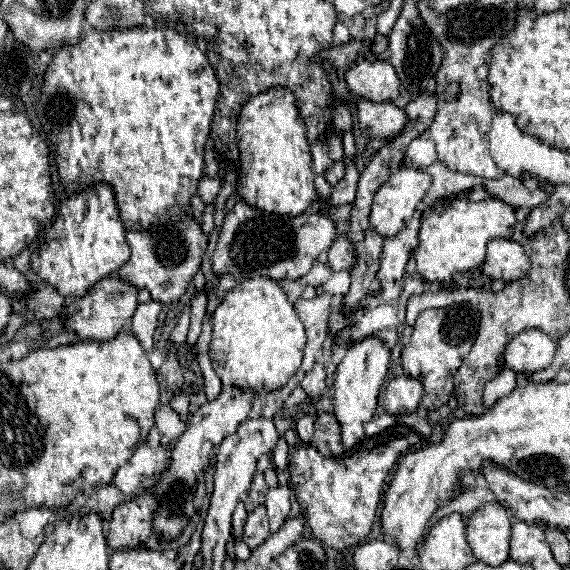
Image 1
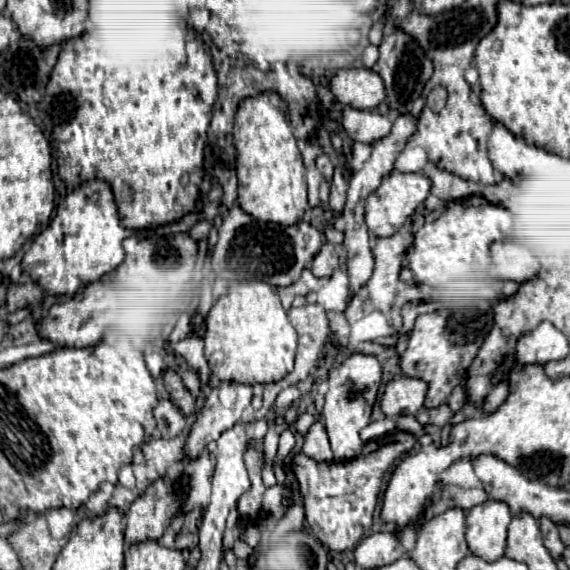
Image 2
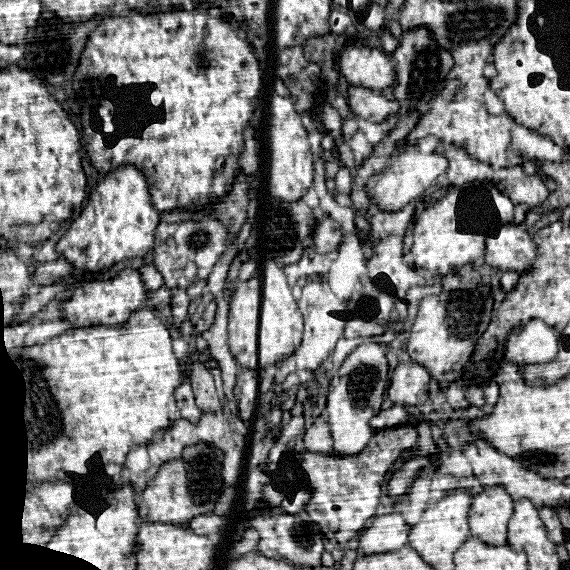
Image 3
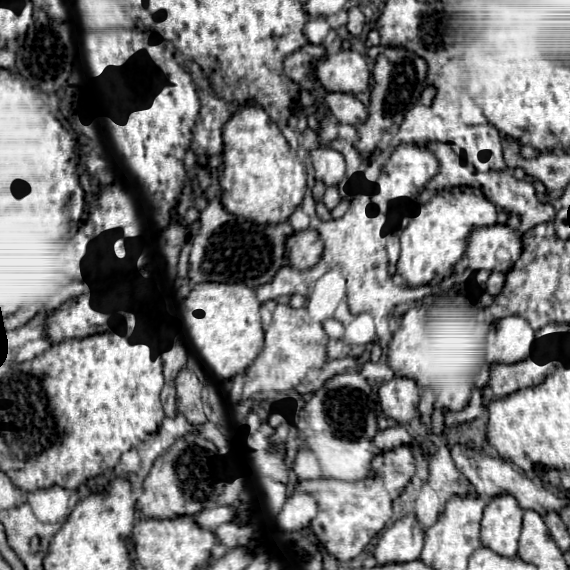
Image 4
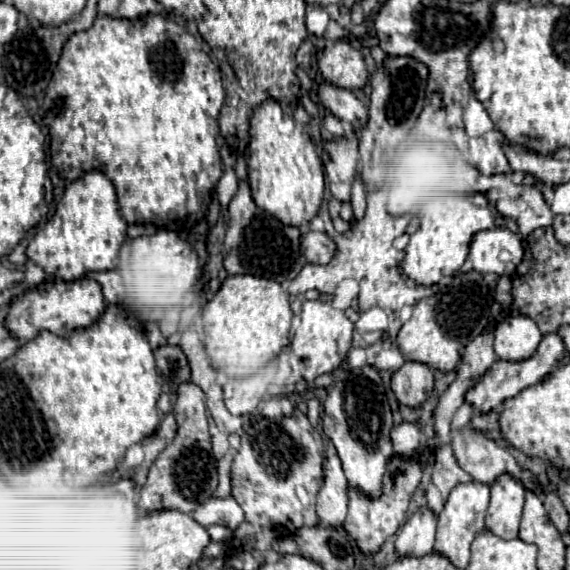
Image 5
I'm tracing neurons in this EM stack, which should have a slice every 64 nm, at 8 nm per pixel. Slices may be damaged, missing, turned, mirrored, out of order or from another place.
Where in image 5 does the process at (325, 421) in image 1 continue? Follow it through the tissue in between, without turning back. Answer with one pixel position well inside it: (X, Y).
(333, 502)

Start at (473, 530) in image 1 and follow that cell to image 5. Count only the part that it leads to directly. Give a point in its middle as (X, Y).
(504, 515)

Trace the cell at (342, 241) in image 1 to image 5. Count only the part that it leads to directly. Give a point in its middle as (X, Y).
(319, 249)

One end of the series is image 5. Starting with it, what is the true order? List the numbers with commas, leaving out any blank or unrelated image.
5, 4, 3, 2, 1

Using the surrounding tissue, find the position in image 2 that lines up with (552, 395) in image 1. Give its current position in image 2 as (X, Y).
(564, 390)

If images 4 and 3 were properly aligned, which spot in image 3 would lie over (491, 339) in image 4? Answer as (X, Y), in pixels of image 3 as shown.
(511, 337)

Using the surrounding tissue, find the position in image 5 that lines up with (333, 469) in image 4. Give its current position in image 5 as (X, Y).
(354, 468)

